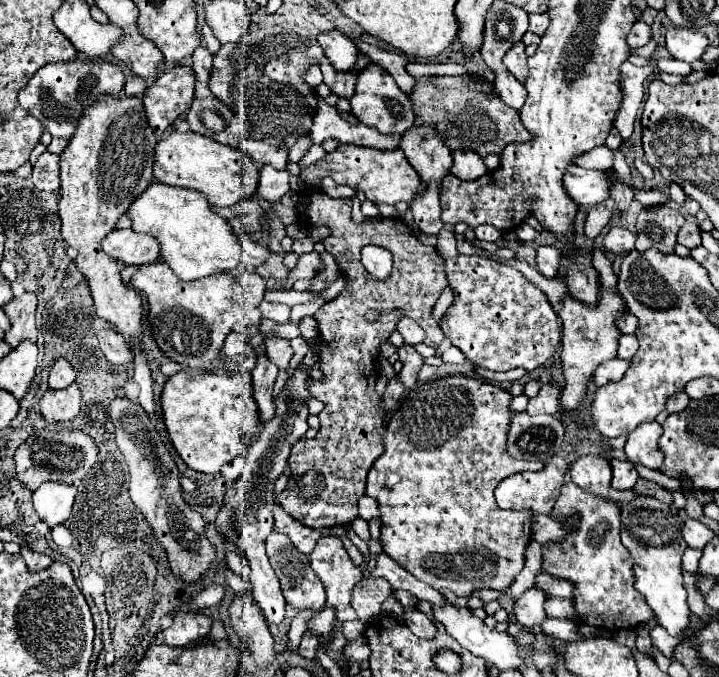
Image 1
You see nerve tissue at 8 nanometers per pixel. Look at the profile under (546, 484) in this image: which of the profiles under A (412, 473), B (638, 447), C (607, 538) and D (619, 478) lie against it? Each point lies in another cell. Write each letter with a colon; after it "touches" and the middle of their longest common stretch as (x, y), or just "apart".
A: touches (505, 478)
B: apart
C: touches (557, 497)
D: apart

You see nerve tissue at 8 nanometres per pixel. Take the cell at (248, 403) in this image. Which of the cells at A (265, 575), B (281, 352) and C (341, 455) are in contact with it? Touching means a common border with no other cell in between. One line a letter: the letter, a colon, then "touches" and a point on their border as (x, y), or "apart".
A: touches (255, 439)
B: apart
C: apart

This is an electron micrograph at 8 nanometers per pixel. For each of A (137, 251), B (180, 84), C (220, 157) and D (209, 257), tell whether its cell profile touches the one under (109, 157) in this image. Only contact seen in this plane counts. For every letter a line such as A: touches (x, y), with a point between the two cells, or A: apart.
A: touches (110, 254)
B: touches (146, 117)
C: touches (153, 161)
D: touches (139, 196)

